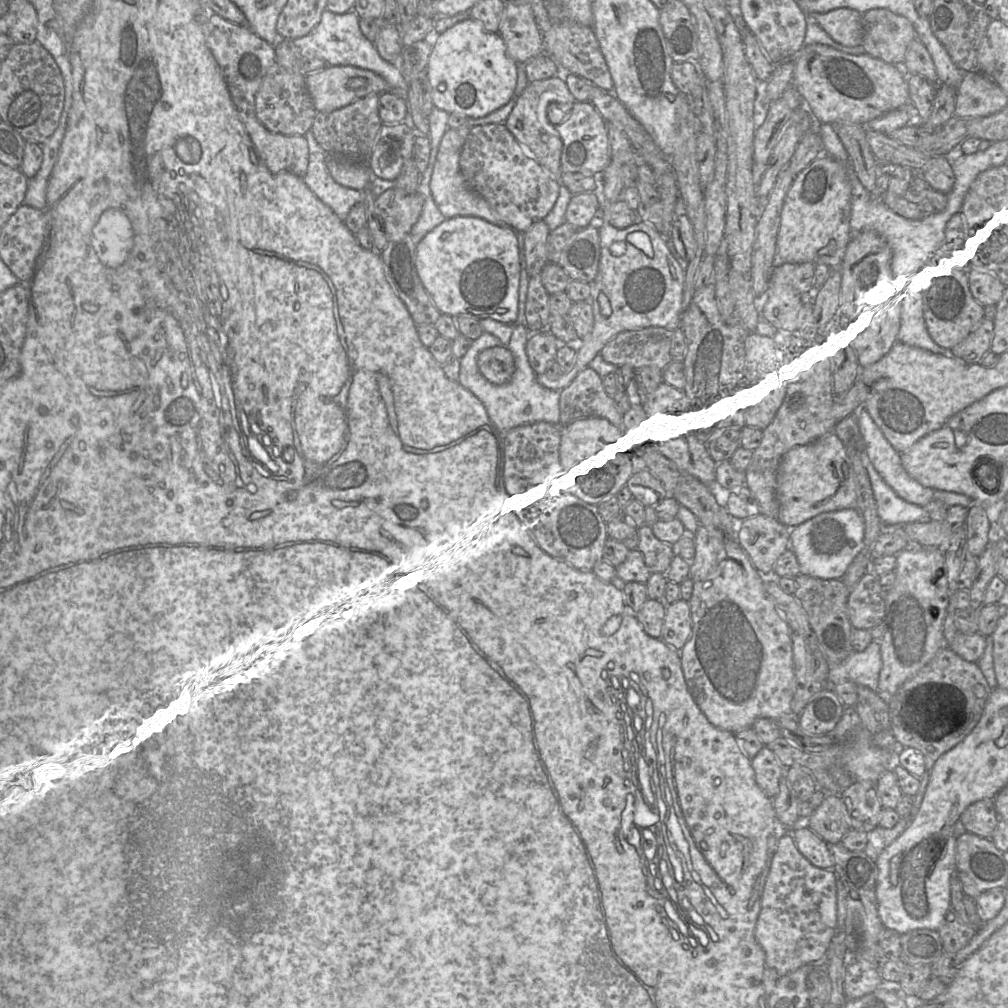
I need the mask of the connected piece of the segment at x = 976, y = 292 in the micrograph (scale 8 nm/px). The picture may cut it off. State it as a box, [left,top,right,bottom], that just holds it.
[965,263,1005,306]

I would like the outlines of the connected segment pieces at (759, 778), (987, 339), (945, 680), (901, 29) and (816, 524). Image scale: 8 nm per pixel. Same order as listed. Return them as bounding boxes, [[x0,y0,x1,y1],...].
[[751,745,785,799],[951,317,993,363],[887,645,992,771],[861,9,917,66],[790,508,864,579]]

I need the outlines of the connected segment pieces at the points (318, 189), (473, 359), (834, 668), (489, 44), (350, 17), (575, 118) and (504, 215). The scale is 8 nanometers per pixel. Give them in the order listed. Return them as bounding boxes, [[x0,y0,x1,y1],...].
[[302,129,365,222],[458,325,560,434],[828,639,881,692],[427,18,518,118],[294,9,408,100],[557,102,612,176],[459,123,561,233]]

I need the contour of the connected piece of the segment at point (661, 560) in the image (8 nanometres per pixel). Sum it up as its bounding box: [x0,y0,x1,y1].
[638,524,674,574]

